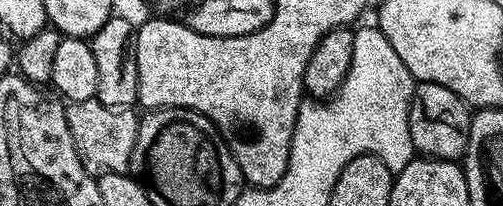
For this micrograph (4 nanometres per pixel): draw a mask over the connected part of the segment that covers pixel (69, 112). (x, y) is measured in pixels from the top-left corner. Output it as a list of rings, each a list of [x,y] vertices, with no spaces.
[[[92,99],[65,105],[67,127],[71,131],[71,139],[75,143],[75,151],[89,173],[129,173],[131,159],[135,151],[139,113],[136,108],[111,107]]]

